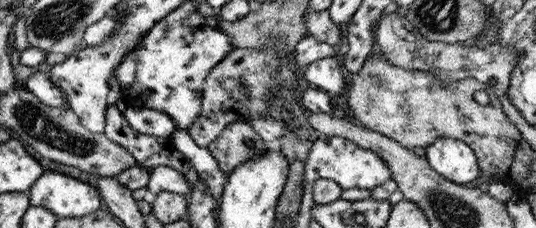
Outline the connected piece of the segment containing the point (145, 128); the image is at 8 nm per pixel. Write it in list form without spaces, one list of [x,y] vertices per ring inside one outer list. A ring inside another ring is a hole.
[[[146,106],[127,107],[123,111],[128,125],[138,134],[152,135],[154,138],[171,138],[172,133],[176,131],[176,122],[156,108]]]

